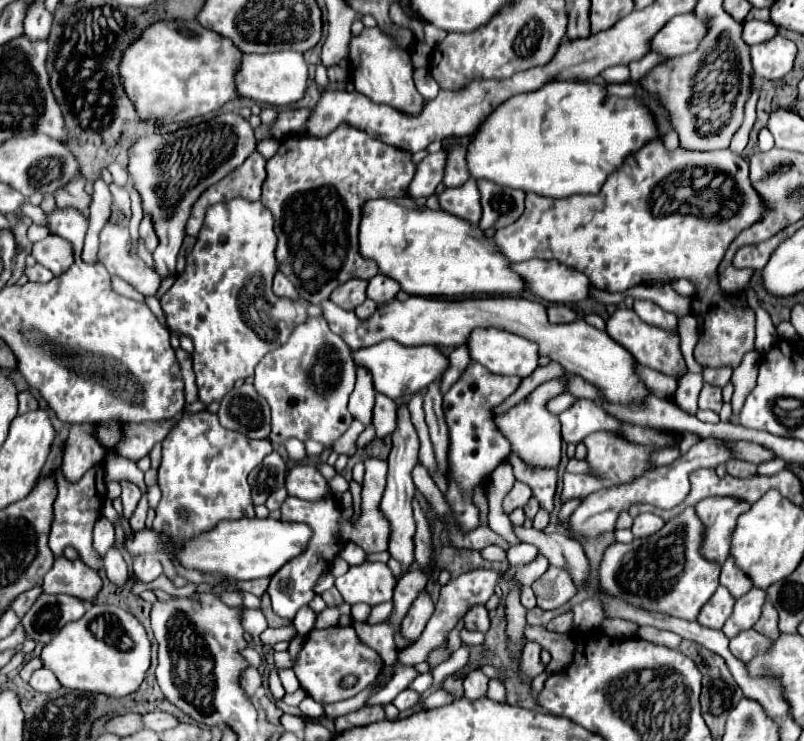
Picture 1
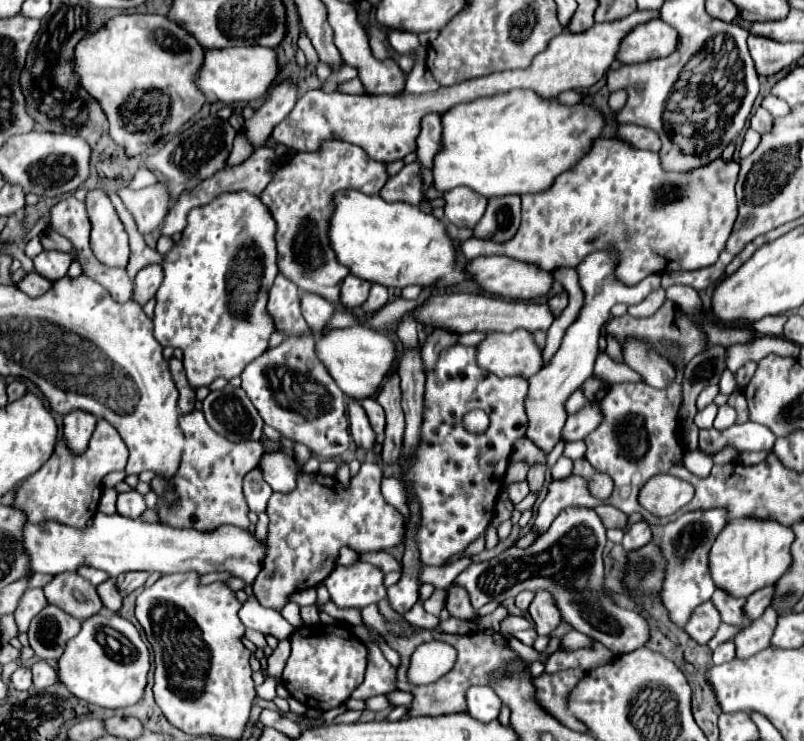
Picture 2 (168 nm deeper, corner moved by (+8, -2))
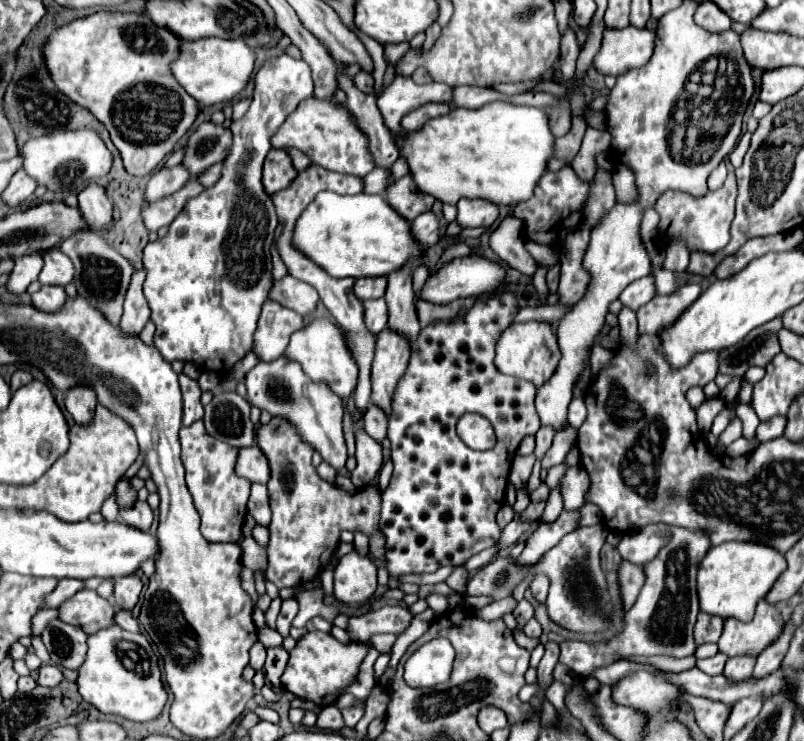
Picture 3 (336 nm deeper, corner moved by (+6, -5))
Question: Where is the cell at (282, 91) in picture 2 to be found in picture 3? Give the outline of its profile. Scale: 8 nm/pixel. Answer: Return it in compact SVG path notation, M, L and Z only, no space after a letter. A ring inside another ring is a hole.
M282 54L278 58L272 58L268 62L262 64L262 68L256 72L254 76L254 96L252 96L252 104L248 108L248 112L240 118L240 120L234 120L230 130L232 130L232 136L234 136L234 142L232 142L232 148L228 152L228 156L224 158L222 162L222 176L220 180L202 190L198 196L190 198L188 204L182 208L182 212L176 216L176 220L170 224L168 228L168 234L164 238L158 238L150 244L146 244L144 248L144 268L146 268L146 280L144 280L144 298L150 306L150 320L156 324L156 334L154 334L154 346L158 348L158 352L162 354L162 358L166 362L174 362L174 358L184 358L188 362L194 362L206 370L214 370L214 372L228 372L236 362L240 362L248 352L252 352L252 336L256 332L256 324L258 324L258 316L260 316L260 310L262 310L262 304L266 300L266 294L268 294L268 288L272 284L272 256L270 256L270 244L272 244L272 238L274 238L274 230L278 226L278 216L276 216L276 210L274 210L274 204L272 204L272 198L270 194L266 194L264 186L262 186L262 162L268 154L268 150L272 148L270 144L270 136L276 132L276 128L282 124L282 120L288 116L288 112L294 112L296 106L304 100L304 98L310 98L314 94L314 82L312 82L312 72L310 72L310 66L302 60L294 60L290 58L288 54Z

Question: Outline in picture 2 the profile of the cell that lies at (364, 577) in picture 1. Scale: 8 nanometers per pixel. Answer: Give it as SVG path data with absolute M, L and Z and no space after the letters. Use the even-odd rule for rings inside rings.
M362 561L352 567L336 565L324 583L328 587L330 599L338 607L362 609L386 597L384 573L378 567Z

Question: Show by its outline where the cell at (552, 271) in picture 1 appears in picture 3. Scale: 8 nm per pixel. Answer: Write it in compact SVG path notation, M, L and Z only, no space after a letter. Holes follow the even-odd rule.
M464 256L464 258L454 258L446 262L442 268L438 268L434 274L428 276L420 300L428 300L432 304L446 304L458 298L468 298L468 296L486 296L498 290L498 286L504 282L504 270L500 264L480 258L480 256Z

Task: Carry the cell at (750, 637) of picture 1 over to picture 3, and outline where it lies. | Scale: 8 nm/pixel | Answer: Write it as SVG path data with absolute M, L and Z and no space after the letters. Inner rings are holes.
M716 654L712 658L706 658L706 660L698 660L698 668L706 674L720 674L724 670L724 664L726 664L726 656L724 654Z

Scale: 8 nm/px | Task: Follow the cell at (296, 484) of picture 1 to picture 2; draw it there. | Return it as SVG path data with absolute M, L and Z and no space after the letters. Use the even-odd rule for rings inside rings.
M264 453L260 461L260 469L264 475L264 481L272 487L276 493L290 493L296 487L298 479L298 465L296 461L286 453Z

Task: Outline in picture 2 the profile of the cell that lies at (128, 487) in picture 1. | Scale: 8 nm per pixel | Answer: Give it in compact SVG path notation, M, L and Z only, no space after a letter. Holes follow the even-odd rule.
M128 491L128 493L120 493L118 495L118 501L116 501L116 511L124 517L130 517L130 519L138 519L146 509L146 503L144 503L144 497L136 491Z

